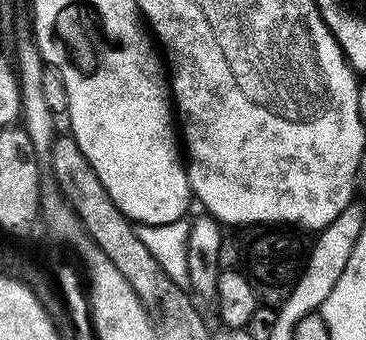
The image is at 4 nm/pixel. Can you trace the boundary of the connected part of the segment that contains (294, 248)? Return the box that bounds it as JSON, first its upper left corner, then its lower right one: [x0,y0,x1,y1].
[240,222,308,308]

